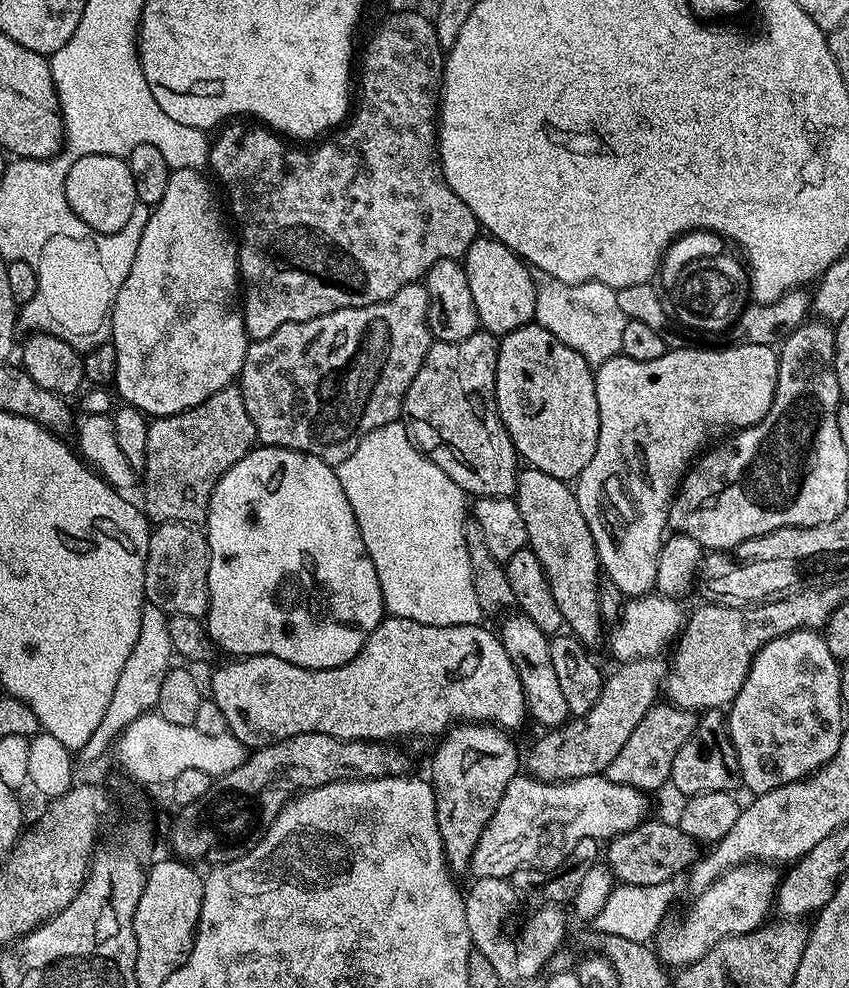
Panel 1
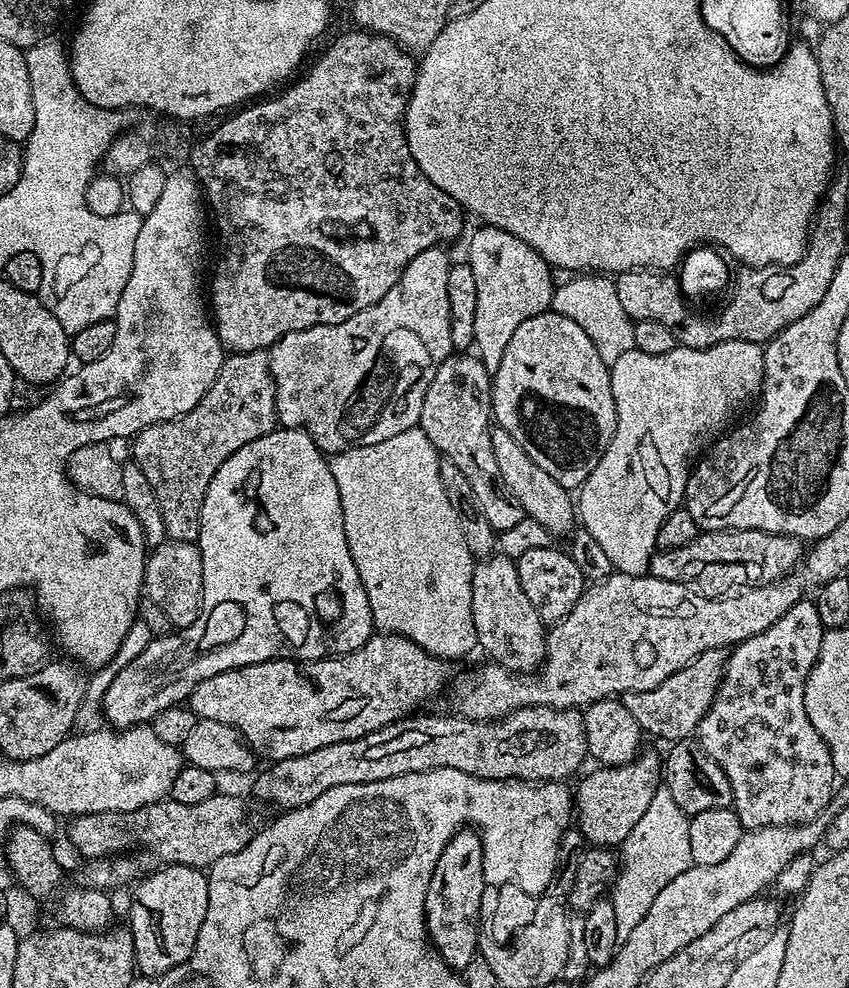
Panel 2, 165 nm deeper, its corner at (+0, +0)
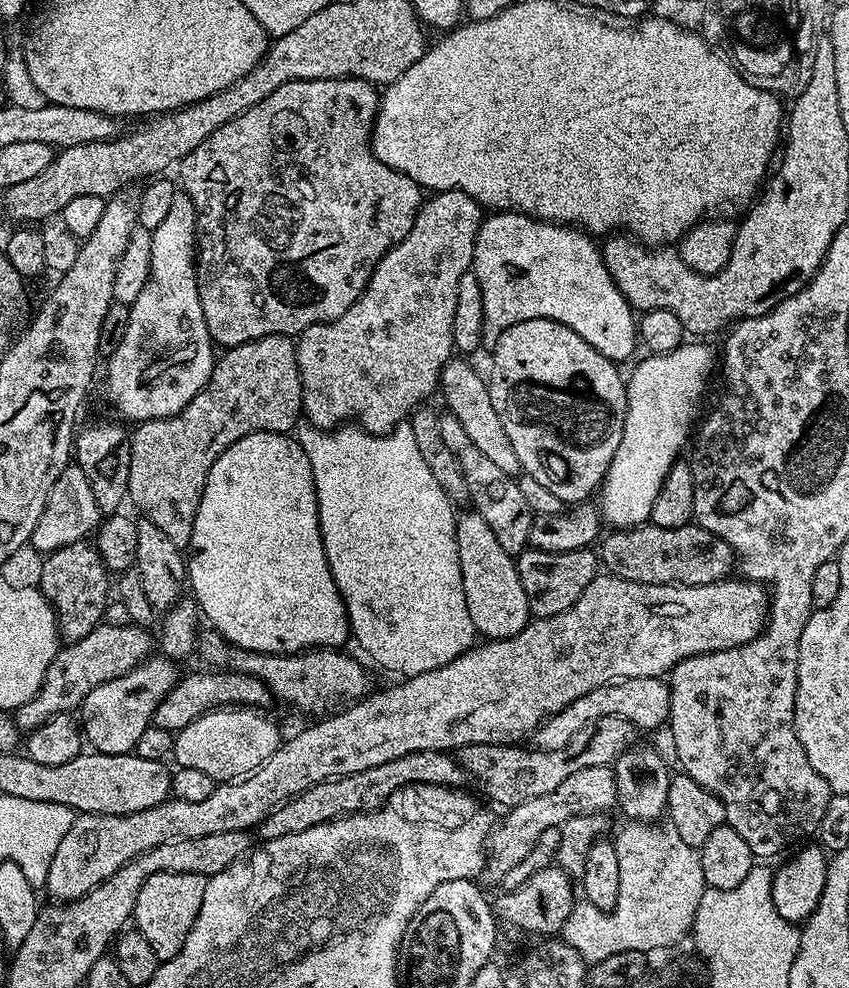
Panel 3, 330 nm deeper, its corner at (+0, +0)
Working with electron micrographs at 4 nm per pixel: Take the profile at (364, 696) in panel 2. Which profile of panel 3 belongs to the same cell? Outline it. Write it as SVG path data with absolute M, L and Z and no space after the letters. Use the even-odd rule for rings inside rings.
M204 670L199 676L192 672L189 676L181 675L173 686L158 702L156 713L152 716L152 723L162 730L170 730L173 734L181 732L190 722L202 718L208 712L215 712L218 708L229 706L247 706L257 710L267 709L270 693L268 687L258 678L247 676L241 672L226 672L223 670Z

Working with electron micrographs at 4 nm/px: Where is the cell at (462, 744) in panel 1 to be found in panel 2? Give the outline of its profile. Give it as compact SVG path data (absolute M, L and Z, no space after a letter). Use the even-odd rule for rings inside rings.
M462 826L452 835L450 842L446 842L434 866L424 903L424 925L428 927L428 939L436 953L453 970L463 970L477 955L478 943L482 938L479 902L484 886L484 851L479 831L472 826Z

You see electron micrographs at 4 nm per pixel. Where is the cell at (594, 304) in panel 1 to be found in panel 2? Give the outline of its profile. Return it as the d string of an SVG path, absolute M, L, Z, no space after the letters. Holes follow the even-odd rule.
M576 274L552 294L551 311L578 322L586 330L586 338L594 342L594 350L602 354L602 362L612 365L622 354L634 349L634 322L618 303L615 279L608 274Z

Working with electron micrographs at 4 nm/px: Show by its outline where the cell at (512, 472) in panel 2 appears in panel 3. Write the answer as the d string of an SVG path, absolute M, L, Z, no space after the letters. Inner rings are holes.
M453 358L445 364L440 371L439 391L444 391L444 400L448 403L447 411L458 422L462 422L462 430L470 437L470 442L498 466L506 475L513 478L521 475L522 469L518 462L518 454L514 454L514 446L510 446L510 438L502 426L502 418L498 418L498 410L494 410L494 402L490 402L490 390L488 389L487 379L479 376L470 365L467 359ZM460 359L460 360L459 360Z

